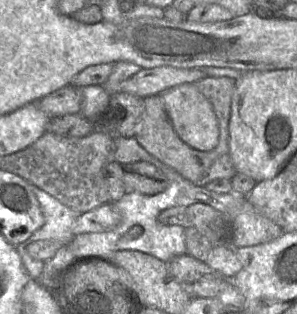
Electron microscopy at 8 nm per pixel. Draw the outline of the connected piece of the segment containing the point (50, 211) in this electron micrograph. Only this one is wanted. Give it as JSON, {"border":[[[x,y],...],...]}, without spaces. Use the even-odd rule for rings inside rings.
{"border":[[[30,183],[44,216],[44,224],[26,241],[25,248],[39,240],[51,240],[65,244],[71,242],[73,225],[79,213],[65,206],[47,192]]]}

